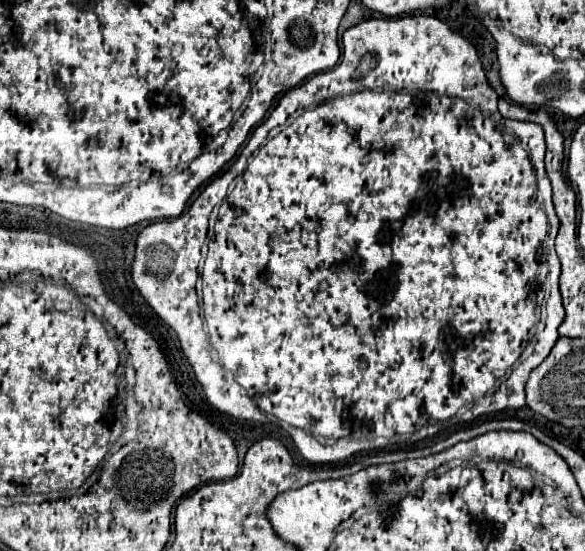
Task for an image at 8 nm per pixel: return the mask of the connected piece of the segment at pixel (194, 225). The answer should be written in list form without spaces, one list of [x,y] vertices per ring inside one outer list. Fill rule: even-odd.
[[[413,16],[413,18],[375,18],[375,20],[364,20],[364,21],[362,21],[362,22],[359,22],[359,24],[355,24],[355,26],[351,26],[351,28],[347,28],[347,30],[345,30],[345,32],[343,32],[343,60],[341,60],[341,62],[339,62],[339,64],[337,64],[337,66],[335,66],[335,68],[331,68],[331,70],[327,70],[327,72],[321,72],[321,74],[317,74],[317,76],[313,76],[313,78],[315,78],[315,80],[307,80],[307,82],[305,82],[305,84],[303,84],[303,85],[299,85],[299,86],[297,86],[297,88],[291,88],[291,90],[289,90],[289,92],[285,92],[285,94],[283,94],[283,96],[281,96],[281,98],[279,98],[279,100],[277,100],[277,106],[275,106],[275,108],[273,108],[273,110],[271,110],[271,112],[269,112],[269,116],[267,116],[267,118],[265,118],[265,120],[263,120],[263,124],[259,124],[259,126],[257,126],[257,128],[255,128],[255,132],[253,132],[253,134],[251,134],[251,138],[249,138],[249,142],[247,142],[247,144],[245,144],[245,148],[243,148],[243,150],[241,150],[241,156],[238,156],[238,157],[237,157],[237,159],[236,159],[236,160],[235,160],[235,162],[234,162],[234,163],[233,163],[233,165],[232,165],[232,167],[231,167],[231,168],[230,168],[230,169],[229,169],[229,170],[228,170],[228,171],[227,171],[227,170],[225,170],[225,172],[223,172],[223,174],[221,174],[221,176],[219,176],[219,178],[215,178],[215,180],[213,180],[213,182],[209,182],[209,184],[207,184],[207,186],[205,186],[205,190],[203,190],[203,192],[201,192],[201,194],[199,194],[199,196],[197,196],[197,198],[195,198],[195,200],[193,200],[193,202],[191,202],[191,206],[189,206],[189,208],[187,208],[187,210],[185,210],[185,212],[183,212],[183,214],[181,214],[181,216],[179,216],[179,218],[175,218],[175,220],[173,220],[173,222],[171,222],[171,220],[163,220],[163,222],[155,222],[155,224],[149,224],[149,226],[145,226],[145,228],[143,228],[143,230],[141,230],[141,232],[139,232],[139,236],[137,236],[137,244],[135,244],[135,258],[133,258],[133,266],[131,266],[131,276],[133,276],[133,284],[135,284],[135,288],[137,288],[137,290],[139,290],[139,294],[141,294],[141,296],[143,296],[143,298],[145,298],[145,302],[147,302],[147,304],[149,304],[149,306],[151,306],[151,308],[153,308],[153,312],[155,312],[155,314],[157,314],[157,316],[159,316],[159,318],[161,318],[161,320],[163,320],[163,322],[165,322],[165,324],[167,324],[167,326],[169,326],[169,328],[173,328],[173,330],[175,330],[175,334],[177,334],[177,338],[179,338],[179,344],[181,344],[181,350],[183,350],[183,354],[185,354],[185,356],[187,356],[187,360],[189,360],[189,364],[191,364],[191,366],[193,366],[193,372],[195,372],[195,376],[197,376],[197,382],[199,382],[199,384],[201,384],[201,388],[203,388],[203,392],[205,392],[205,396],[207,396],[207,400],[209,400],[209,404],[211,404],[211,406],[213,406],[213,408],[217,408],[217,410],[219,410],[219,412],[221,412],[221,413],[225,413],[225,414],[229,414],[229,415],[230,415],[230,416],[235,416],[235,418],[239,418],[239,419],[241,419],[241,420],[247,420],[247,421],[252,421],[252,422],[263,422],[263,423],[269,423],[269,422],[275,422],[275,423],[281,423],[281,428],[283,428],[283,429],[284,429],[284,430],[286,430],[286,431],[287,431],[287,432],[289,432],[289,434],[290,434],[290,436],[291,436],[291,438],[292,438],[292,437],[293,437],[293,438],[292,438],[292,439],[293,439],[293,440],[294,440],[294,443],[295,443],[295,445],[296,445],[296,447],[297,447],[297,450],[299,450],[299,453],[300,453],[300,454],[301,454],[301,456],[303,456],[303,458],[305,458],[305,460],[309,460],[309,462],[313,462],[313,464],[319,464],[319,462],[337,462],[337,460],[343,460],[343,458],[349,458],[349,460],[347,460],[347,464],[359,464],[359,466],[361,466],[361,468],[365,468],[365,466],[369,466],[369,464],[381,464],[381,462],[377,462],[377,460],[379,460],[379,456],[381,456],[381,458],[383,458],[383,456],[387,456],[387,454],[389,454],[389,452],[415,452],[415,456],[409,456],[409,458],[423,458],[423,456],[431,456],[431,454],[437,454],[437,452],[441,452],[441,450],[445,450],[445,448],[451,448],[451,446],[453,446],[453,444],[457,444],[457,442],[461,442],[461,440],[471,440],[471,426],[477,426],[477,424],[481,424],[481,422],[485,422],[485,420],[493,420],[493,416],[479,416],[479,414],[491,414],[491,412],[499,412],[499,410],[505,410],[505,408],[511,408],[511,410],[519,410],[519,408],[523,408],[523,406],[525,406],[525,384],[527,384],[527,378],[529,378],[529,372],[531,372],[531,370],[533,370],[533,368],[535,368],[535,366],[539,366],[539,364],[541,364],[541,362],[543,362],[543,360],[545,360],[545,358],[547,358],[547,354],[549,354],[549,352],[551,352],[551,348],[553,348],[553,344],[555,344],[555,340],[557,340],[557,338],[559,338],[559,334],[557,334],[557,328],[559,328],[559,326],[561,326],[561,322],[563,322],[563,318],[565,318],[565,310],[563,310],[563,304],[561,304],[561,294],[559,294],[559,284],[557,284],[557,280],[559,280],[559,272],[561,272],[561,266],[559,266],[559,260],[557,260],[557,258],[555,258],[555,262],[553,262],[553,264],[549,264],[549,282],[551,282],[551,296],[549,296],[549,300],[547,300],[547,320],[545,320],[545,328],[543,328],[543,330],[541,330],[541,332],[539,332],[539,336],[537,336],[537,344],[535,344],[535,350],[533,350],[533,346],[531,346],[531,338],[535,338],[535,326],[539,326],[539,302],[543,302],[543,286],[539,286],[539,282],[543,282],[543,278],[547,278],[547,262],[543,262],[543,258],[547,258],[547,250],[549,250],[549,248],[551,248],[551,246],[549,246],[549,240],[551,240],[551,238],[549,238],[549,218],[551,218],[551,234],[557,234],[557,230],[559,230],[559,218],[557,218],[557,214],[555,214],[555,210],[553,210],[553,204],[551,204],[551,188],[549,188],[549,180],[547,180],[547,174],[545,174],[545,168],[543,168],[543,156],[545,156],[545,140],[543,140],[543,128],[541,128],[541,126],[539,126],[539,124],[533,124],[533,122],[517,122],[517,120],[509,120],[509,118],[503,118],[503,116],[501,116],[501,114],[499,114],[499,110],[497,110],[497,100],[499,100],[499,96],[497,96],[497,92],[495,92],[495,90],[493,90],[493,88],[491,88],[491,84],[489,84],[489,82],[487,82],[487,76],[485,76],[485,72],[483,72],[483,66],[481,66],[481,60],[479,60],[479,56],[477,56],[477,50],[475,50],[475,46],[473,46],[473,44],[471,44],[471,42],[467,42],[467,40],[465,40],[465,38],[463,38],[463,36],[459,36],[459,34],[455,34],[455,32],[453,32],[453,30],[451,30],[451,28],[449,28],[449,26],[447,26],[447,24],[445,24],[445,22],[441,22],[441,20],[437,20],[437,18],[433,18],[433,16]],[[485,112],[489,112],[489,114],[491,114],[491,116],[487,116],[487,118],[485,118],[485,116],[483,116],[483,114],[485,114]],[[219,200],[223,200],[223,201],[222,201],[222,202],[221,202],[221,203],[220,203],[220,204],[221,204],[221,206],[220,206],[220,208],[219,208],[219,210],[218,210],[218,216],[217,216],[217,220],[216,220],[216,223],[215,223],[215,226],[214,226],[214,235],[213,235],[213,236],[212,236],[212,238],[211,238],[211,240],[210,240],[210,242],[209,242],[209,252],[207,252],[207,258],[205,258],[205,261],[204,261],[204,264],[203,264],[203,268],[202,268],[202,269],[201,269],[201,271],[200,271],[200,270],[199,270],[199,278],[198,278],[198,266],[199,266],[199,261],[200,261],[200,259],[201,259],[201,244],[203,244],[203,240],[205,240],[205,239],[206,239],[206,236],[207,236],[207,231],[208,231],[208,223],[209,223],[209,214],[211,214],[211,213],[212,213],[212,212],[211,212],[211,210],[212,210],[212,211],[213,211],[213,206],[215,206],[215,204],[217,204],[217,202],[219,202]],[[199,279],[200,279],[200,283],[201,283],[201,285],[202,285],[202,296],[201,296],[201,298],[198,298],[198,294],[195,294],[195,284],[196,284],[196,292],[197,292],[197,285],[198,285],[198,281],[199,281]],[[467,406],[471,406],[471,408],[469,408],[469,410],[471,410],[471,412],[469,412],[469,414],[473,414],[473,416],[479,416],[479,418],[475,418],[475,420],[471,420],[471,422],[459,422],[459,416],[455,416],[455,414],[457,414],[457,412],[459,412],[459,410],[461,410],[461,408],[467,408]]]

